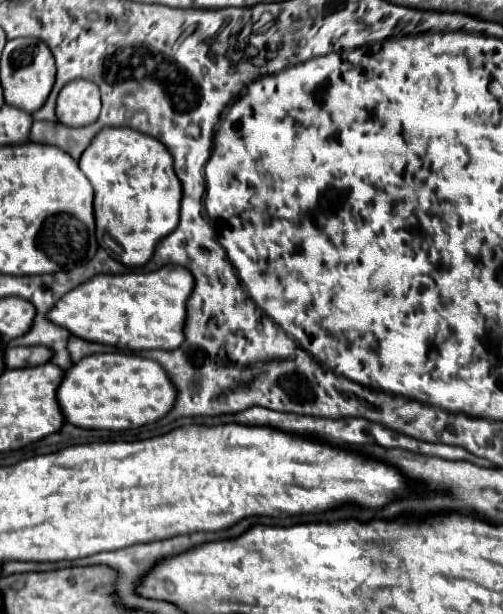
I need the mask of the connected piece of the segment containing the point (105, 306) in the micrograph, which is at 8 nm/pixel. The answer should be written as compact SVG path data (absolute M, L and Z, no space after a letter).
M175 264L147 274L97 274L67 292L47 314L47 320L67 328L77 338L127 352L175 350L185 340L185 302L191 290L191 272Z

